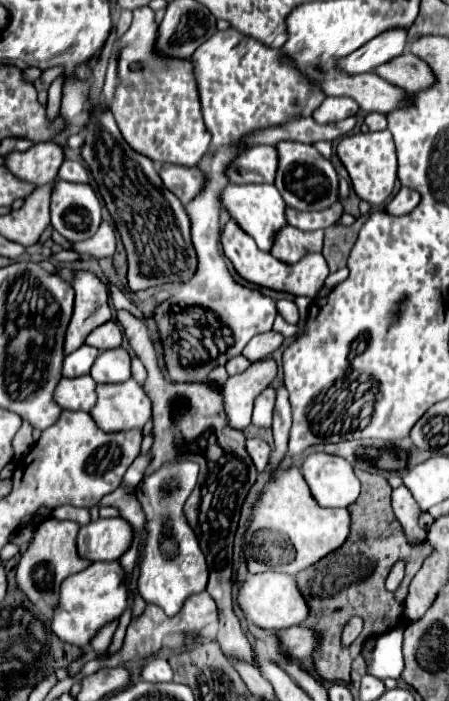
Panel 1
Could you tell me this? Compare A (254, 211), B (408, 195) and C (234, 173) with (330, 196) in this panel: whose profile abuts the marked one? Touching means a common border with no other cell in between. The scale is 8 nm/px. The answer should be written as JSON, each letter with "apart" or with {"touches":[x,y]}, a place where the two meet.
{"A":{"touches":[280,194]},"B":"apart","C":{"touches":[277,163]}}

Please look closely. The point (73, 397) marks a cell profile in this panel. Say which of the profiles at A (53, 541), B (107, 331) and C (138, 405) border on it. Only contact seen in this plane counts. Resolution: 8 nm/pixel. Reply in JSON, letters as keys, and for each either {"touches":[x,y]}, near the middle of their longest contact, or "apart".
{"A":"apart","B":"apart","C":{"touches":[96,398]}}

